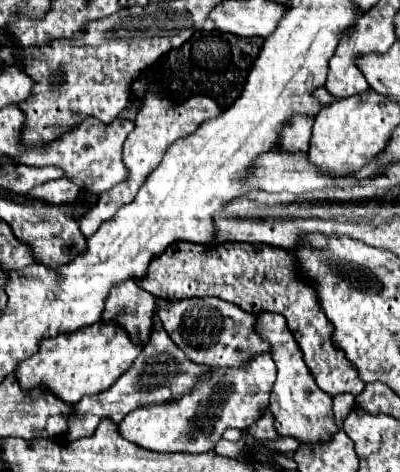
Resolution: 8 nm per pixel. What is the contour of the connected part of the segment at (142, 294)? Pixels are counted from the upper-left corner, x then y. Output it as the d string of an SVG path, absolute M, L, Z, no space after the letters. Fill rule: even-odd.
M134 280L114 288L106 300L106 308L102 318L116 320L124 326L132 340L146 342L152 330L152 314L154 314L154 296L142 290Z

